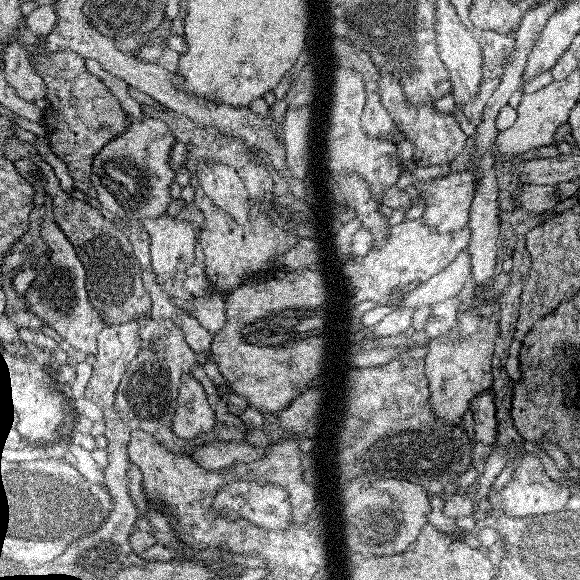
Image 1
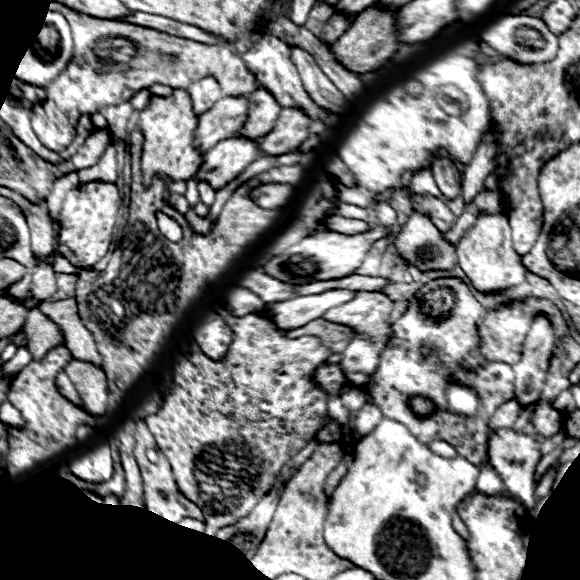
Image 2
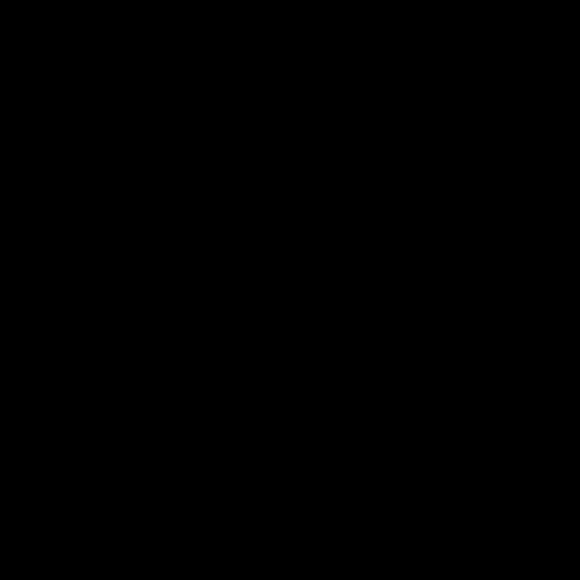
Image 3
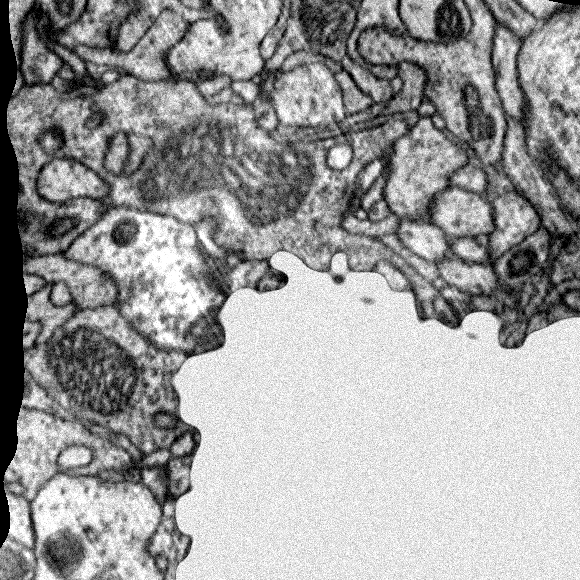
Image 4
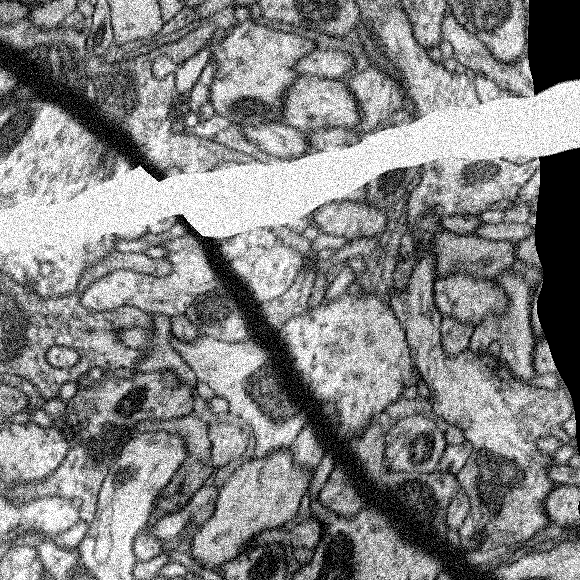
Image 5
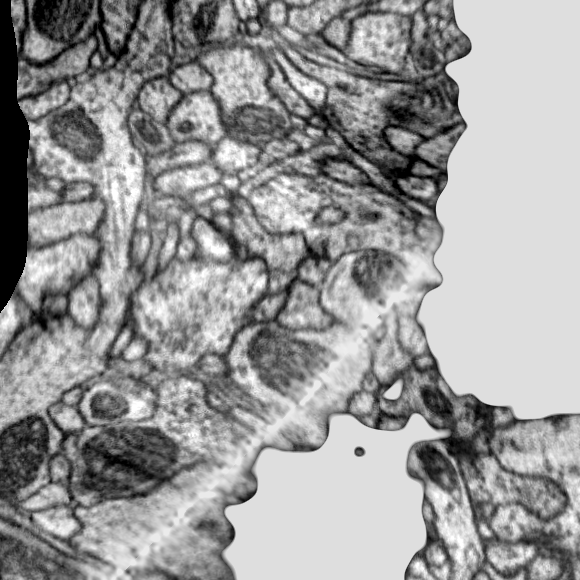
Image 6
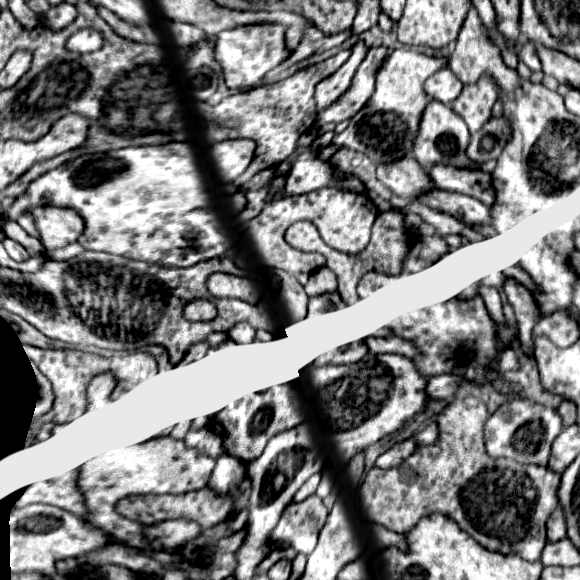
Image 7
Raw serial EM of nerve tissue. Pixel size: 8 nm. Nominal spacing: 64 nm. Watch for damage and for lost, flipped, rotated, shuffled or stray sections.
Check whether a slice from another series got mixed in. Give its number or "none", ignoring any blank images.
1

